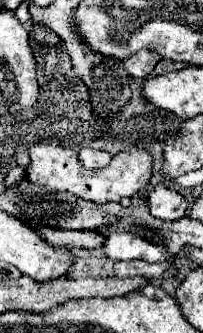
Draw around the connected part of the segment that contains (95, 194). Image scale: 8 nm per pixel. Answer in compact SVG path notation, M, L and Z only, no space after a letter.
M59 142L31 144L27 152L31 158L27 166L27 180L31 184L41 184L49 190L65 190L79 198L87 198L89 202L95 204L109 204L109 202L119 202L121 198L135 196L149 182L151 168L153 168L151 156L143 148L129 148L117 154L111 160L111 164L105 166L103 170L87 170L79 160L79 152Z

